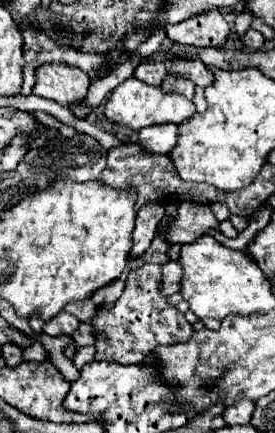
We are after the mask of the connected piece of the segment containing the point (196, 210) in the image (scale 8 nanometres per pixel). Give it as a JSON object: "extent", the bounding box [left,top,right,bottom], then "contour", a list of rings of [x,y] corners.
{"extent":[166,202,220,244],"contour":[[[182,202],[178,216],[174,218],[174,224],[170,224],[170,232],[166,232],[166,236],[170,236],[172,244],[188,244],[218,228],[220,222],[214,218],[210,206],[198,202]]]}

